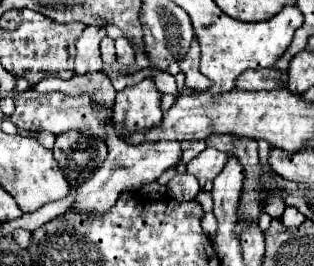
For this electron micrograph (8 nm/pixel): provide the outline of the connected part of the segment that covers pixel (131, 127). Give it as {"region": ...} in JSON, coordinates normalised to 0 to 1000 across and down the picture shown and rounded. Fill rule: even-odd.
{"region":[[[459,293],[452,308],[376,346],[363,383],[369,481],[433,496],[497,474],[516,451],[510,368],[516,346],[497,331],[497,308],[484,293]]]}

